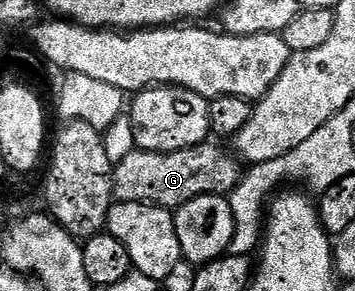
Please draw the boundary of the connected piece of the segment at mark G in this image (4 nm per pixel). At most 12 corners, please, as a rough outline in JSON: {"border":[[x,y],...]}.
{"border":[[134,149],[113,167],[114,198],[173,212],[229,196],[229,149]]}

